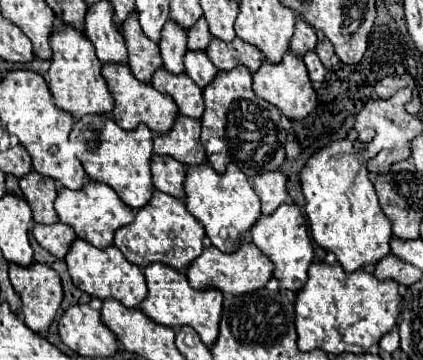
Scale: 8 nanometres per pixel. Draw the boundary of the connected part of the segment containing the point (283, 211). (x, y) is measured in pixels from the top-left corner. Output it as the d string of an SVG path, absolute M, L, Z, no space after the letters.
M281 204L271 216L261 216L251 228L251 240L275 264L275 278L283 290L299 292L307 282L307 270L313 260L313 246L307 230L307 220L295 204Z

